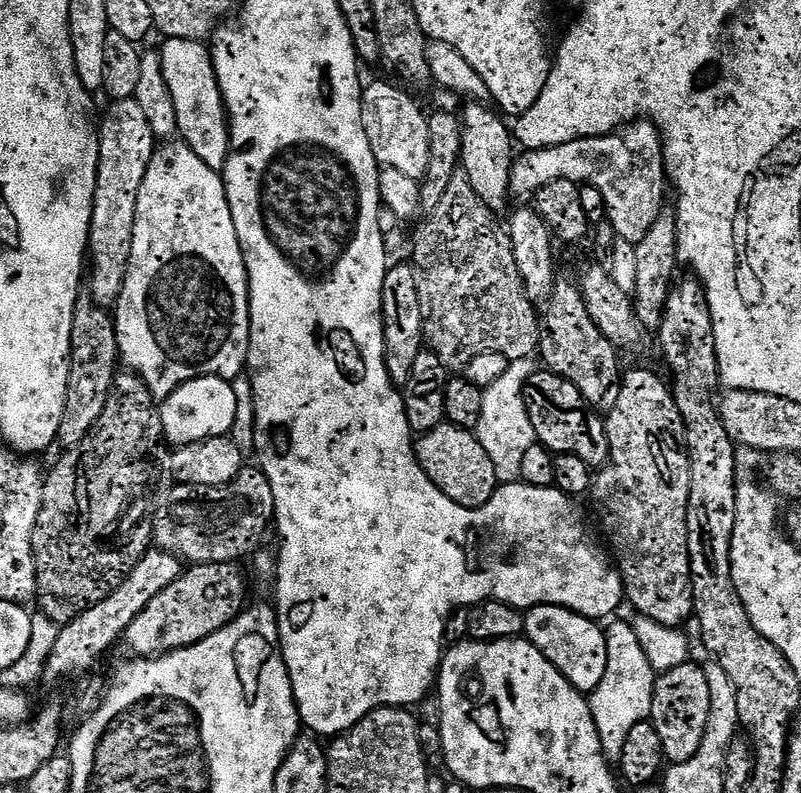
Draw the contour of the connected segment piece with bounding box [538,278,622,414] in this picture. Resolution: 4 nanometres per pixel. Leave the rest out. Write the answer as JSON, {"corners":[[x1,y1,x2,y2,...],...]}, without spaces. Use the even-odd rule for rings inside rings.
{"corners":[[564,278,557,279,552,287,552,297,543,305,540,322,539,359,544,359,543,367,549,372,566,378,566,382,574,382,586,398,586,402,597,412,606,414,618,402,622,367,621,353,594,326,594,318,590,318,590,310,586,310,586,302,580,293,579,283,572,284]]}

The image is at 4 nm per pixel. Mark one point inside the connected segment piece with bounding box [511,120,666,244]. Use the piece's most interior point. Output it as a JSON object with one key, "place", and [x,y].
{"place":[626,168]}

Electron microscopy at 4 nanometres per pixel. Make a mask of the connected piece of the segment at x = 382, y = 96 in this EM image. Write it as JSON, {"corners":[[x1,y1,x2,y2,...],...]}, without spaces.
{"corners":[[372,84,363,89,364,125,376,161,384,168,402,170,409,178,423,181,430,166,428,116,406,93,392,84]]}

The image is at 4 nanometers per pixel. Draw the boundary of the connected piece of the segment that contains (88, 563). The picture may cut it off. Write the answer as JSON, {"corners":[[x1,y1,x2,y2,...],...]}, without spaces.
{"corners":[[131,370,117,371,112,382,112,393,108,395,106,410,102,418,92,428,92,432,81,444,67,449,63,453,65,456,57,462,46,476,46,491,44,493,44,508,40,512,40,521,36,524,36,537,32,540,34,554,36,555,36,586,38,589,38,605,56,623,56,626,68,624,74,618,78,618,86,610,98,606,115,590,116,587,127,578,138,566,138,562,150,550,150,541,154,536,154,525,156,523,156,509,158,507,158,497,161,495,160,483,164,480,164,475,169,475,172,467,172,452,164,438,164,427,160,417,160,409,157,401,141,376,136,375]]}

